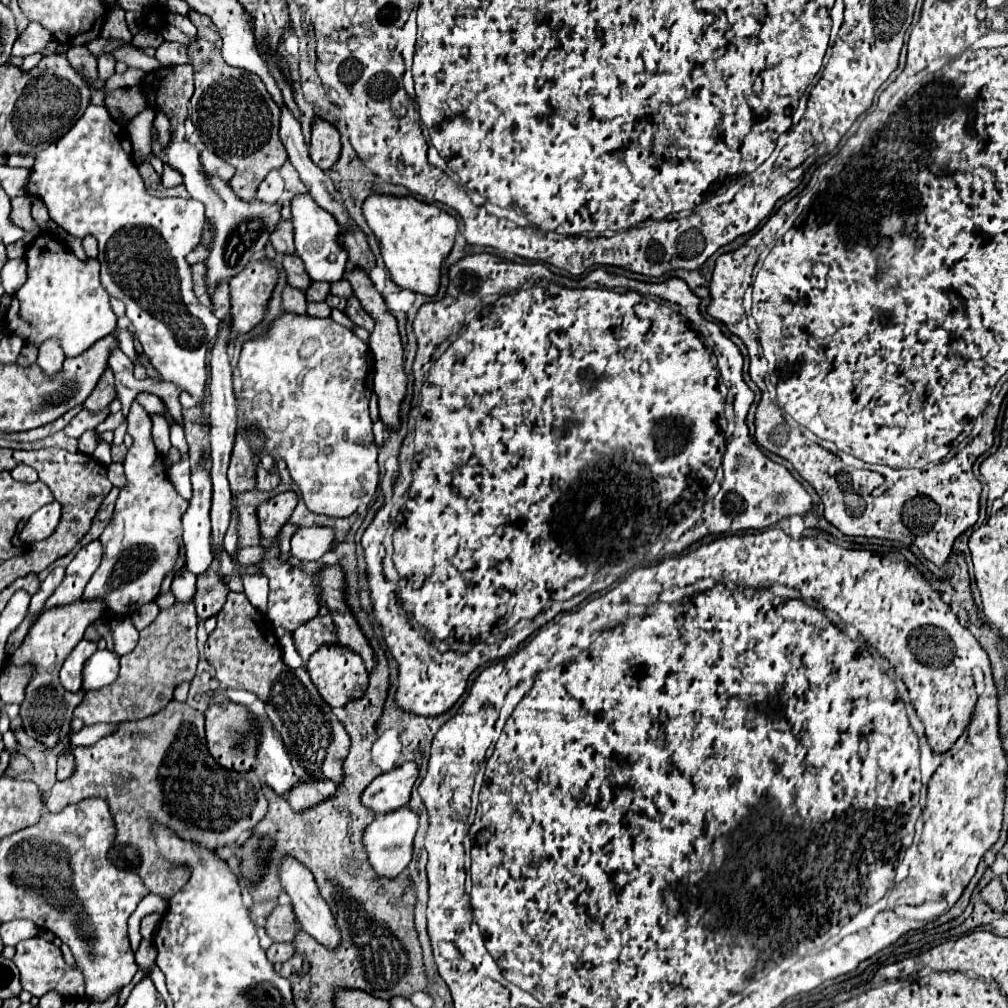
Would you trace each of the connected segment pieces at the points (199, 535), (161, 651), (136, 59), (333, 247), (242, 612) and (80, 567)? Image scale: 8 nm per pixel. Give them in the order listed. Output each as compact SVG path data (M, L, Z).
M202 456L192 470L192 500L180 520L186 548L184 568L188 568L192 574L206 572L214 560L208 522L208 510L212 506L212 480L208 478L208 462L210 456Z
M176 602L168 610L160 610L158 618L146 626L140 632L140 640L136 648L120 658L120 678L106 686L104 690L88 692L80 706L76 706L74 716L80 718L84 724L98 724L98 722L126 722L126 720L140 720L150 714L160 712L166 708L166 704L172 700L174 688L184 682L192 680L196 674L196 664L198 664L198 648L196 648L196 610L194 602Z
M122 44L120 48L116 48L110 54L116 58L116 62L124 62L126 66L134 66L134 68L140 68L144 72L150 72L154 68L160 68L160 62L156 58L146 56L142 50L134 48L132 44Z
M296 194L292 198L292 226L294 226L294 242L296 242L296 256L302 258L304 268L312 280L322 282L336 282L342 278L348 254L340 244L340 228L336 218L328 214L326 210L320 210L316 202L312 202L312 196Z
M230 592L228 598L230 600L226 600L216 616L216 630L208 636L204 650L206 660L220 678L220 686L248 690L266 704L266 716L280 732L298 780L330 778L340 782L342 760L346 758L350 746L344 726L334 716L332 708L322 700L316 686L310 682L308 672L302 666L298 670L290 670L284 664L274 626L268 618L252 604L248 606L246 594Z
M98 538L88 542L86 546L82 546L82 550L78 550L74 560L68 564L62 584L48 598L44 608L48 610L48 608L70 604L70 602L78 600L80 594L84 592L84 586L88 584L88 578L92 578L92 574L96 572L96 566L100 566L100 554L102 554L102 550L100 550Z

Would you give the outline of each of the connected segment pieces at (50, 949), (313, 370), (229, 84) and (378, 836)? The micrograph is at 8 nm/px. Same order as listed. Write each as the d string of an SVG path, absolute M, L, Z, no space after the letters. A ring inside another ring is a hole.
M40 936L22 940L16 944L16 956L12 958L14 964L20 970L20 982L22 988L28 990L32 996L42 996L48 990L58 990L62 996L72 996L72 998L84 998L84 978L82 974L76 974L76 970L72 966L68 966L62 958L62 952L56 944L46 942Z
M284 310L278 318L274 318L270 322L268 330L264 330L260 336L244 342L240 358L238 358L238 372L242 378L242 394L250 406L250 412L252 412L252 418L254 418L254 424L258 428L260 438L264 440L266 448L272 454L274 452L284 454L290 476L296 482L296 486L300 488L308 510L312 510L316 514L344 518L344 516L354 514L362 504L368 504L372 500L376 486L378 486L378 462L376 462L378 448L376 448L376 442L372 436L372 420L370 420L370 412L368 412L368 402L370 402L370 396L374 390L374 360L370 356L370 350L366 350L366 342L362 342L350 328L334 322L332 318L314 318L308 314L296 314L296 312Z
M190 10L188 18L198 28L198 40L188 46L196 86L190 100L190 118L200 132L204 146L236 168L230 186L238 198L248 202L254 198L254 192L266 174L280 168L288 158L284 154L284 144L278 138L280 110L276 102L268 98L268 90L264 90L260 78L246 70L228 66L222 60L220 46L223 42L214 22L196 10Z
M398 808L394 812L388 814L378 814L372 824L366 826L364 834L362 834L362 842L368 854L368 862L370 866L376 870L378 876L386 876L386 878L394 878L398 876L410 862L412 858L412 840L418 828L418 816L410 810L410 808Z

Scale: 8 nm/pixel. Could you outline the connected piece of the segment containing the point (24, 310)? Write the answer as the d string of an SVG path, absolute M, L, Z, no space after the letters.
M40 234L26 248L28 280L12 296L10 308L4 316L8 332L24 338L32 346L40 346L48 338L56 338L68 358L80 356L96 340L116 330L116 314L110 308L108 292L100 284L98 258L80 260L66 250L64 242L52 234Z

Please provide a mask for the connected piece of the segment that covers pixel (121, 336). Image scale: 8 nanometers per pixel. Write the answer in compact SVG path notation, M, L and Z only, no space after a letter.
M118 330L116 332L116 338L118 338L118 344L120 344L120 350L130 358L130 360L136 360L136 362L140 362L148 372L150 372L150 376L154 376L152 372L152 364L148 362L148 358L144 356L144 354L138 354L136 350L134 350L134 336L128 332L128 330Z

